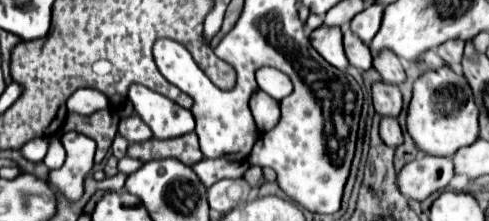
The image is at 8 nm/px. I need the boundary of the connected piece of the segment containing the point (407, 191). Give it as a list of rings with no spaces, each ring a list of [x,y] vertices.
[[[421,156],[413,162],[405,164],[397,172],[397,188],[405,198],[425,200],[433,192],[443,190],[453,178],[453,162],[451,158],[435,158]]]

